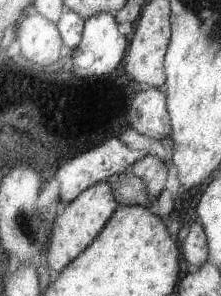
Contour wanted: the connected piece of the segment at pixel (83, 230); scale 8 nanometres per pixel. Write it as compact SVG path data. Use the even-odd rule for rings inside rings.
M103 181L90 186L74 201L65 205L65 208L60 208L63 212L58 214L51 226L52 231L46 248L47 264L53 278L57 278L62 270L67 268L97 238L97 235L100 235L119 206L112 185Z

